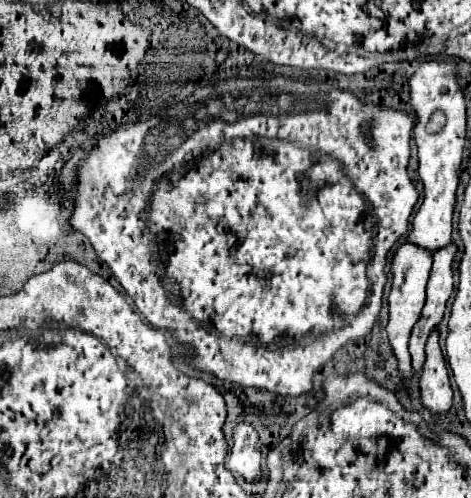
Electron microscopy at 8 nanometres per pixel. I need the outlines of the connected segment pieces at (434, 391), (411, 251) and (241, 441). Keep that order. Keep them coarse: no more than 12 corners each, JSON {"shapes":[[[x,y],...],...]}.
{"shapes":[[[439,328],[425,344],[421,400],[433,412],[451,408],[449,370]],[[407,240],[391,260],[389,344],[411,376],[409,334],[425,304],[433,254]],[[251,424],[233,428],[227,468],[249,482],[259,474],[259,436]]]}

